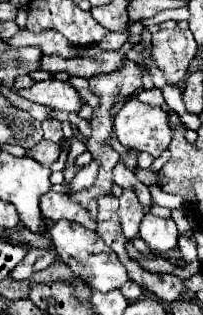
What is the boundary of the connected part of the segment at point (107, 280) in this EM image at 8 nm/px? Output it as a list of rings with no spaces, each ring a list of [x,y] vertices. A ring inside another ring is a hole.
[[[59,220],[51,226],[49,236],[57,250],[57,256],[63,262],[71,262],[69,268],[73,270],[73,274],[77,274],[77,278],[81,278],[93,290],[109,292],[113,288],[121,288],[129,280],[127,270],[119,262],[117,254],[113,254],[113,250],[109,250],[109,246],[105,246],[105,242],[101,242],[101,238],[97,238],[97,234],[87,230],[85,226],[77,222],[69,222],[69,220]]]

